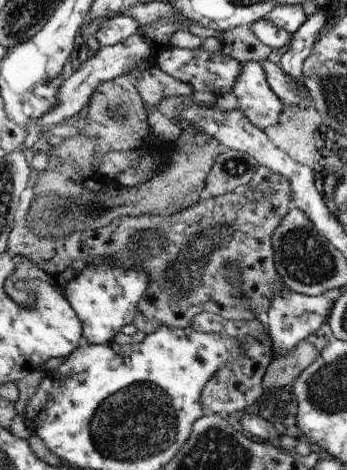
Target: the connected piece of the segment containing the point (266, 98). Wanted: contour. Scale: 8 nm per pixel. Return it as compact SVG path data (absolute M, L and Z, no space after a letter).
M263 60L244 61L241 66L243 72L235 78L232 88L239 102L238 110L242 110L253 125L272 132L277 129L283 104L267 81Z

